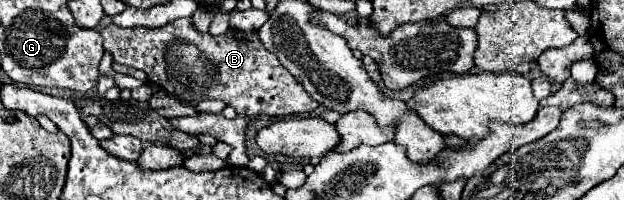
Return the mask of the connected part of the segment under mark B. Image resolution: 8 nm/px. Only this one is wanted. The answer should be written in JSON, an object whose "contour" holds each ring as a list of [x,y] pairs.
{"contour":[[[187,17],[155,29],[123,29],[111,23],[101,35],[103,47],[113,55],[113,61],[145,71],[151,83],[157,83],[185,105],[197,105],[205,99],[221,99],[231,105],[237,115],[247,117],[287,117],[311,113],[319,107],[319,103],[299,87],[295,77],[285,73],[279,59],[263,47],[255,31],[230,29],[225,35],[213,37],[209,33],[199,33],[191,17]]]}

